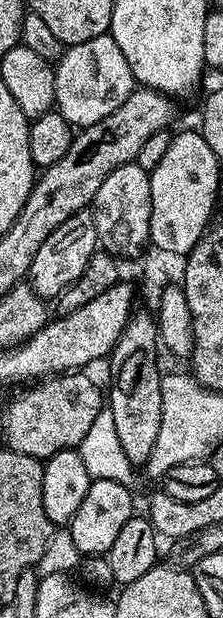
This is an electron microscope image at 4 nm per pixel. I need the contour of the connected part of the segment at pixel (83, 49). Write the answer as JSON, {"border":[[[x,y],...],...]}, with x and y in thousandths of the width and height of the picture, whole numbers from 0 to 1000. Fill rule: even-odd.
{"border":[[[484,53],[305,78],[251,97],[247,134],[247,176],[345,209],[426,202],[426,196],[462,196],[462,189],[516,183],[516,176],[534,176],[534,170],[552,170],[605,146],[587,105],[570,105],[552,79],[516,73]]]}

